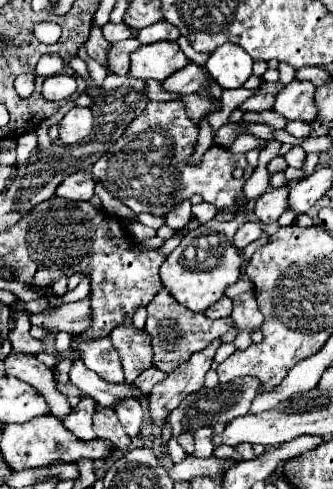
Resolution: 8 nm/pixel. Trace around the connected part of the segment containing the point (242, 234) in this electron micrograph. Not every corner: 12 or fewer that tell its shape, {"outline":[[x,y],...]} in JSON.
{"outline":[[246,223],[238,229],[234,245],[250,245],[262,233],[260,223]]}

